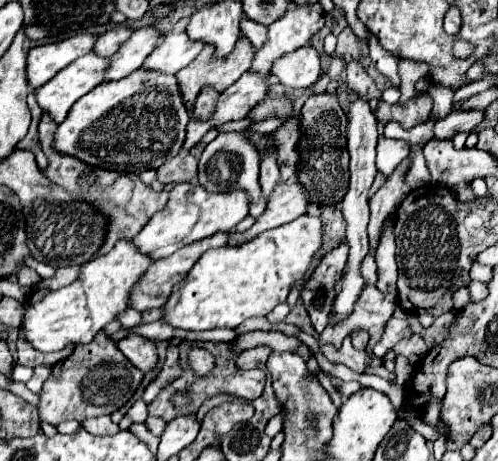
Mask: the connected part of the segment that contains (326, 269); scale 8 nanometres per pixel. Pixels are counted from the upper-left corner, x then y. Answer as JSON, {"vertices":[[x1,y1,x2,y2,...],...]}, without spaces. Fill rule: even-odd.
{"vertices":[[346,244,328,252,314,270,312,278,302,288,302,302,312,318,316,332,322,332,328,324,328,312,334,300,334,284,342,274,346,258,348,258]]}

